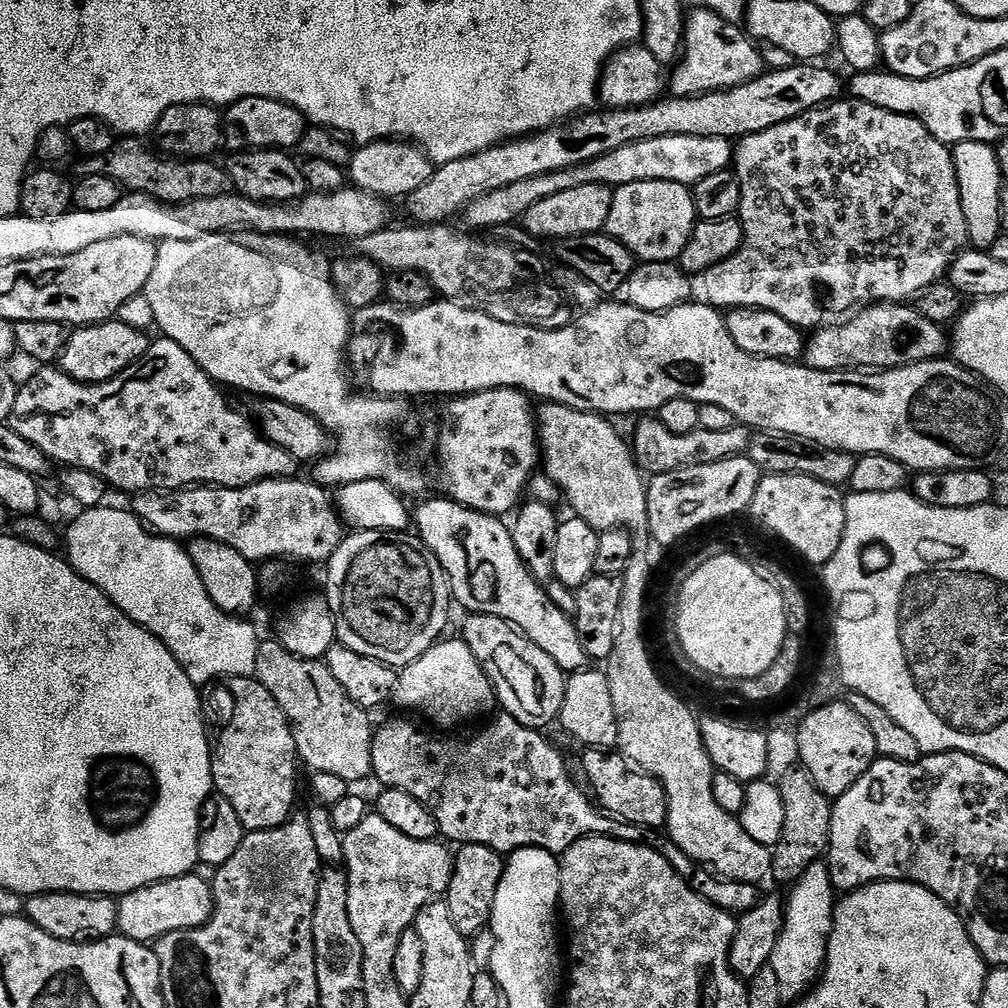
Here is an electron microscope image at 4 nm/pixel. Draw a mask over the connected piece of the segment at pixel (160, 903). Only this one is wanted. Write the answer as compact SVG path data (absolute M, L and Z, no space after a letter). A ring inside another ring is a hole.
M189 874L173 880L163 880L119 897L116 910L119 935L141 942L155 942L171 932L190 930L205 924L212 917L214 907L212 886L207 879L203 880L196 875Z

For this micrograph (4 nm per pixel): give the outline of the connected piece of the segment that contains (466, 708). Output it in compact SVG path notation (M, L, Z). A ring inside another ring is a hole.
M462 638L448 639L441 639L413 664L406 665L399 673L394 697L395 703L400 703L404 708L421 708L424 712L432 712L436 719L435 727L440 730L456 730L452 728L474 719L479 712L491 713L491 708L495 709L498 704L496 691L492 689L492 683L478 658L474 658L474 650L470 650Z

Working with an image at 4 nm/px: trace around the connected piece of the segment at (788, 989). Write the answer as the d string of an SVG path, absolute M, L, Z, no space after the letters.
M817 862L812 864L802 874L802 878L791 885L789 896L786 896L784 905L784 925L778 934L778 946L774 946L771 966L778 976L781 998L784 1002L795 1002L805 995L819 981L823 971L824 963L828 957L828 943L832 933L832 923L838 903L838 890L832 884L828 873L827 863Z

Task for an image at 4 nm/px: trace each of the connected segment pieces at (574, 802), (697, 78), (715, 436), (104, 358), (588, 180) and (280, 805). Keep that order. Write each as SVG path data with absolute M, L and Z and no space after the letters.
M507 714L493 715L488 725L481 730L477 736L472 736L469 740L455 740L455 735L437 734L435 731L427 732L424 728L419 728L412 720L388 720L384 725L375 729L372 737L372 776L374 780L380 783L384 788L401 788L406 790L406 794L414 794L414 798L418 798L418 802L422 802L422 806L426 806L430 810L430 814L434 814L434 818L440 827L440 836L445 841L451 842L453 845L459 846L462 844L481 844L482 846L490 846L495 852L501 854L511 854L520 848L541 848L547 852L554 852L562 854L570 846L574 846L576 840L583 840L585 836L608 836L612 840L621 840L622 842L630 842L631 844L646 843L649 848L655 848L657 852L662 854L662 858L666 858L666 862L670 862L670 866L674 866L677 874L686 882L686 886L690 886L690 890L694 890L694 894L701 896L706 902L710 902L714 906L718 906L722 910L739 914L741 912L749 912L754 910L754 906L759 904L762 899L761 889L757 885L750 882L738 882L737 880L725 880L723 876L713 874L711 871L705 870L699 862L694 858L686 855L673 840L669 840L667 835L661 834L659 831L652 830L647 833L645 829L641 828L639 824L627 824L625 820L618 820L608 815L607 812L601 810L594 803L593 797L589 795L583 787L582 789L576 785L574 777L568 773L568 764L564 761L564 756L551 744L550 741L544 737L543 731L528 728L522 722L518 722L513 716Z
M693 8L684 22L684 47L680 59L671 69L667 91L678 98L690 98L742 86L766 70L764 56L759 50L739 23L724 20L705 8Z
M640 418L636 429L630 435L632 459L635 460L641 473L649 477L673 472L679 468L702 466L710 462L722 462L726 458L743 456L748 451L748 443L752 441L753 433L743 424L735 424L730 430L706 430L700 427L694 434L673 434L662 426L658 418Z
M115 318L102 324L80 326L71 333L58 367L61 372L83 384L101 384L125 372L135 360L143 360L149 343L145 333Z
M667 136L666 138L650 138L646 142L634 142L630 146L622 146L610 154L589 164L580 164L565 172L551 172L538 178L530 178L524 182L514 182L514 186L506 186L502 190L494 190L474 202L470 202L462 213L462 220L472 230L488 228L494 230L503 224L516 224L542 198L550 198L550 194L562 194L562 190L570 190L574 186L587 184L606 184L619 186L630 182L678 182L689 186L702 182L702 178L710 178L710 174L729 171L734 160L733 141L722 138L702 138L701 136Z
M230 676L227 680L221 680L211 689L212 693L207 693L204 705L204 727L207 731L209 741L212 745L212 783L215 791L219 795L226 798L226 802L230 802L230 806L234 806L234 811L238 813L238 818L242 818L242 826L248 832L257 832L258 830L270 830L282 826L293 815L292 803L296 800L296 764L298 768L298 757L296 755L296 743L294 742L294 734L291 726L288 725L286 714L282 714L282 710L278 706L278 702L274 702L274 698L270 694L270 690L266 690L266 686L262 686L259 680L251 676Z

